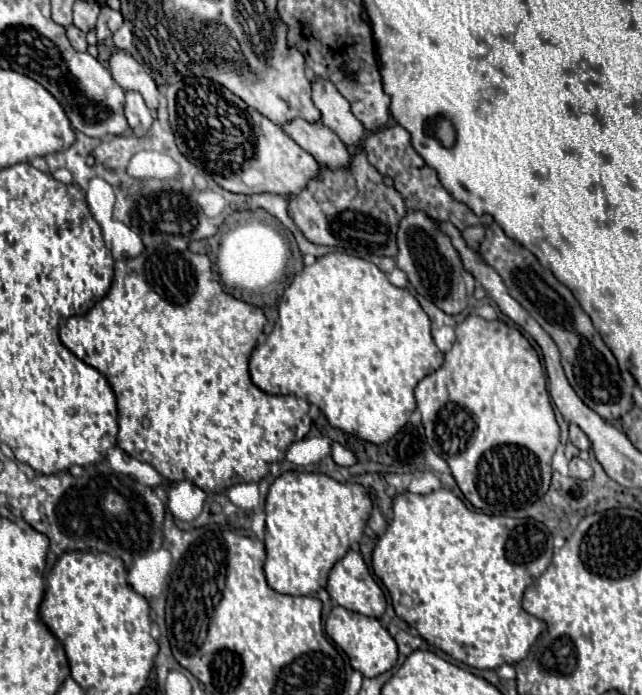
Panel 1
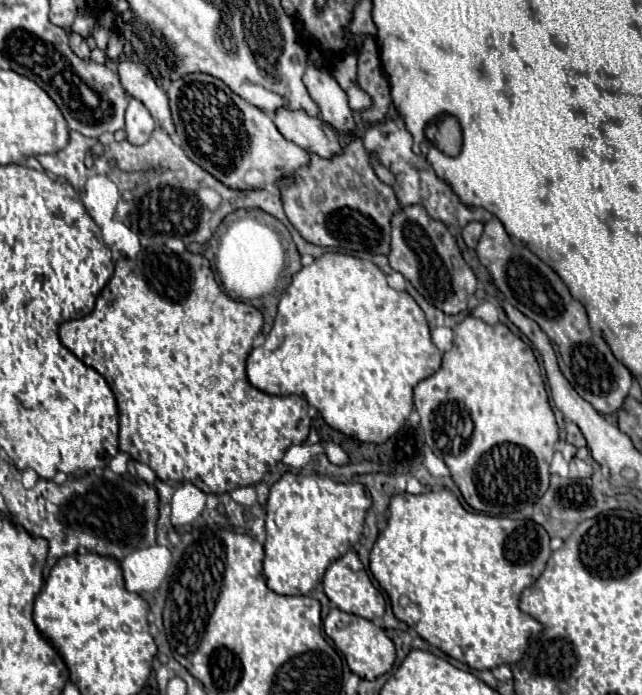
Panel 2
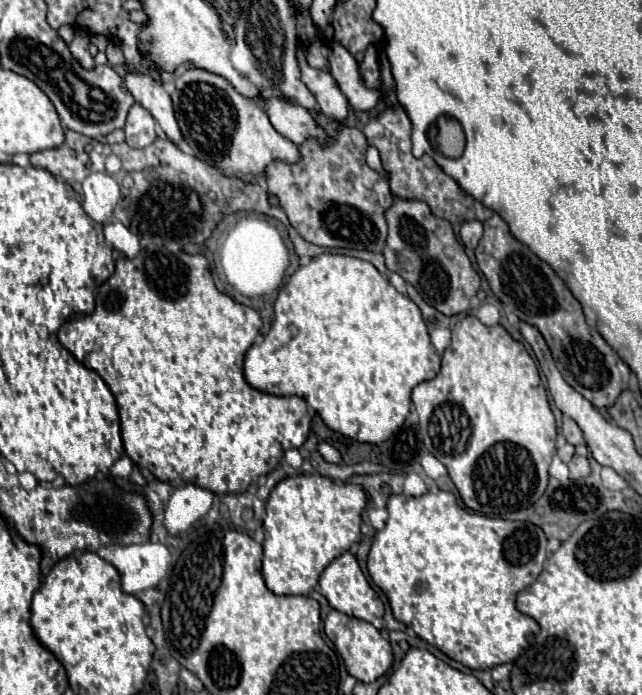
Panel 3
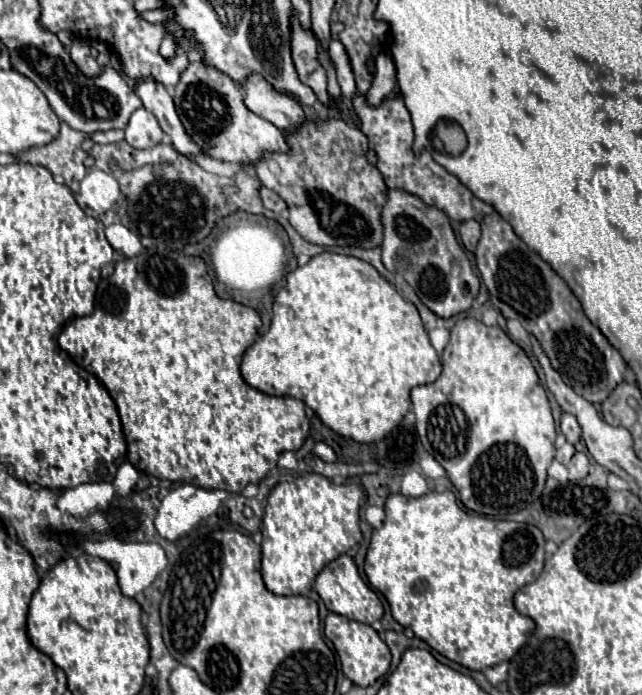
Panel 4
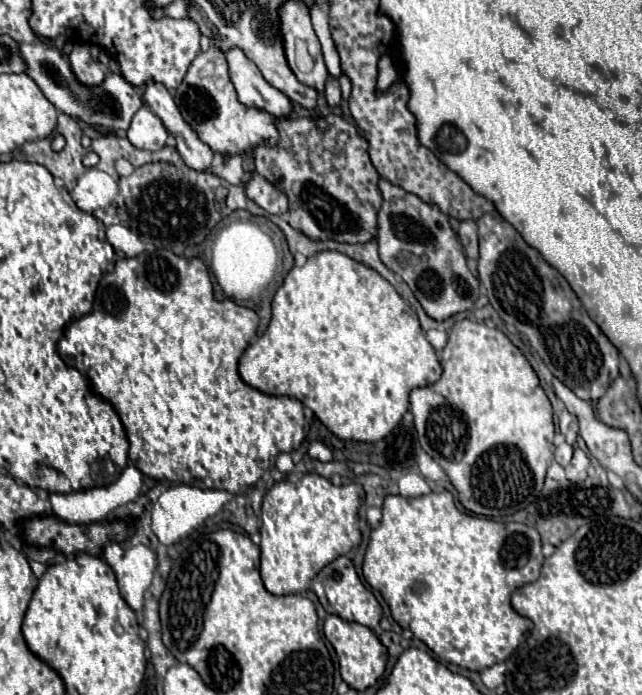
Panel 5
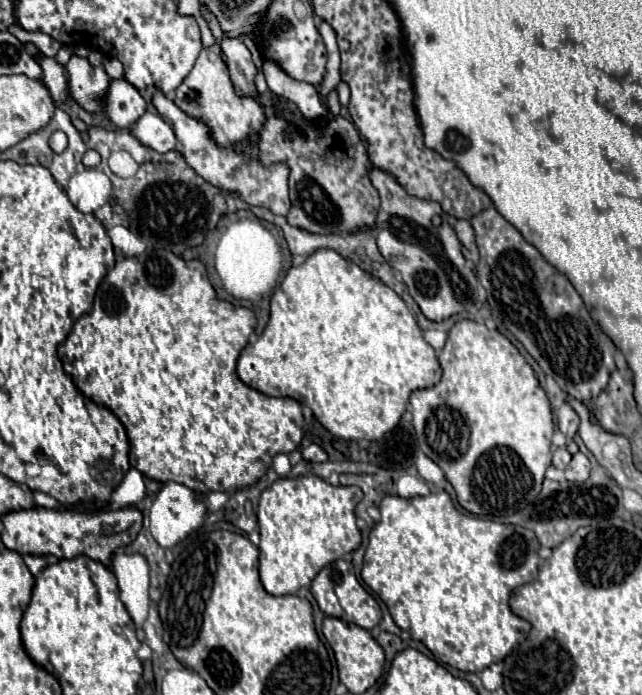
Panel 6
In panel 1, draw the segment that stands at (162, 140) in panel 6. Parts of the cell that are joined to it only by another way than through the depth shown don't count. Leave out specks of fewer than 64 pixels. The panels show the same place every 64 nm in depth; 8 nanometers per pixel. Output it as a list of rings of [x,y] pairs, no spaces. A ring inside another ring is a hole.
[[[126,92],[126,120],[136,138],[146,136],[154,122],[154,114],[148,110],[138,92]]]

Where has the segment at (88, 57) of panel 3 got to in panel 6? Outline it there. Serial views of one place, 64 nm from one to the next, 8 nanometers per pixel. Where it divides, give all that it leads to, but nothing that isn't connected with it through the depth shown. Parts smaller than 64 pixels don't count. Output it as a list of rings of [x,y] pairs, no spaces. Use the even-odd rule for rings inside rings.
[[[72,56],[66,64],[68,72],[68,92],[70,96],[88,112],[104,112],[104,96],[108,96],[110,78],[104,68],[92,66],[86,58]]]

